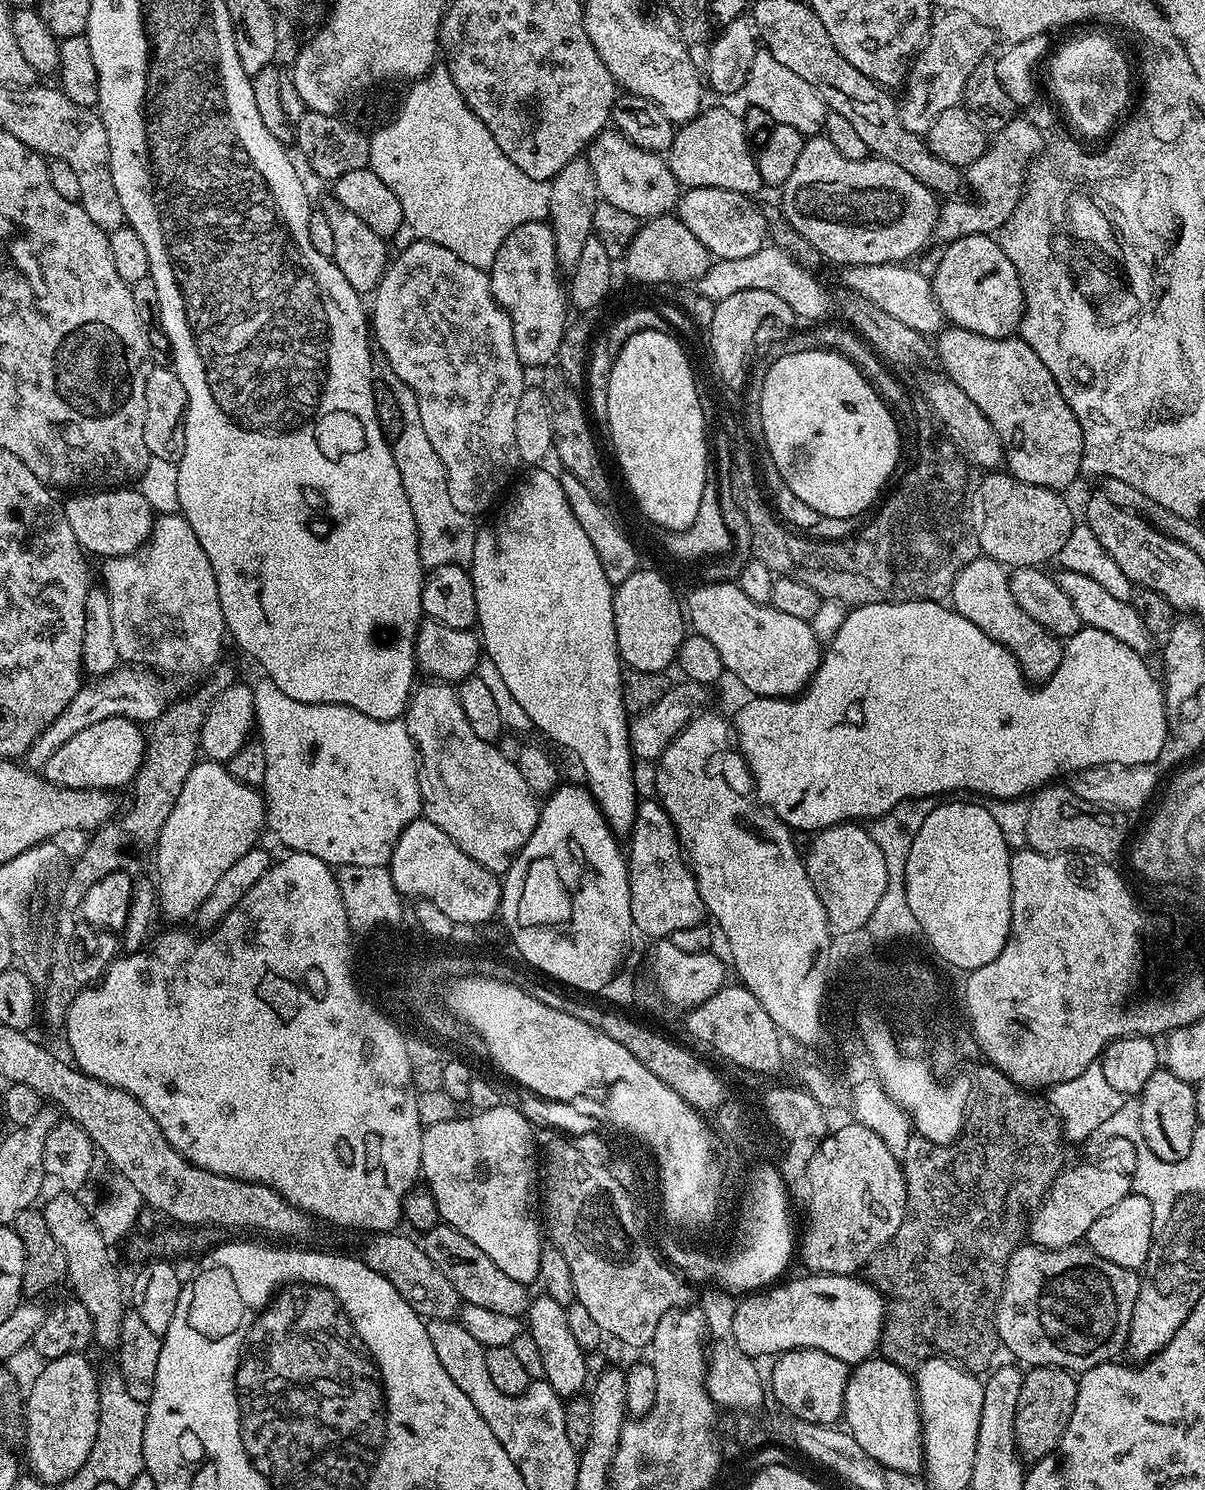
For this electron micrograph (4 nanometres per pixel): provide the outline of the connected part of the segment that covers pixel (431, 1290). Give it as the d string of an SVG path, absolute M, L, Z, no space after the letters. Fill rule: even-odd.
M376 1234L364 1248L362 1259L370 1270L382 1274L402 1298L414 1309L425 1321L430 1320L454 1320L462 1307L462 1301L458 1290L450 1286L450 1282L434 1262L424 1253L423 1247L411 1240L413 1237L396 1236L397 1234Z

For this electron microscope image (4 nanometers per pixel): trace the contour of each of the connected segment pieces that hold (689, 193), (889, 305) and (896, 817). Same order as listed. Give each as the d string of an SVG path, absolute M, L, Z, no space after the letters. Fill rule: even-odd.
M690 188L680 197L678 219L716 260L747 258L749 254L758 254L770 240L768 220L752 200L755 199L751 195L734 190Z
M903 263L848 266L843 269L844 284L849 288L849 293L869 300L906 326L923 334L939 333L945 327L946 317L932 292L932 281L918 269L908 267L912 266L905 266Z
M931 799L906 800L871 821L870 831L874 843L878 846L878 850L882 850L882 858L886 862L886 891L882 893L882 899L866 925L866 932L869 932L871 941L916 935L918 918L910 911L910 902L906 902L906 858L910 858L910 846L914 846L914 838L918 838L925 831L932 807L934 804Z

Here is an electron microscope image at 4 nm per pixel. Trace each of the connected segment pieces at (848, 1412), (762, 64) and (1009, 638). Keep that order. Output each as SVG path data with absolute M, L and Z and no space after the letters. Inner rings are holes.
M869 1358L851 1369L844 1399L843 1423L857 1440L861 1453L877 1460L885 1469L916 1474L924 1467L924 1435L920 1429L920 1401L916 1398L915 1379L905 1369L883 1358Z
M762 50L758 54L754 54L754 62L750 65L750 74L746 74L746 86L742 93L743 99L748 99L747 103L758 110L766 110L766 114L770 114L773 124L781 124L782 126L794 126L794 130L798 130L806 138L821 135L824 131L824 123L828 117L829 109L824 103L818 90L814 86L810 86L804 78L798 77L787 66L782 66L778 59L767 50Z
M979 558L966 567L964 574L964 579L952 586L950 595L951 607L959 616L974 622L978 630L982 630L1014 654L1020 652L1020 640L1024 640L1024 636L1036 636L1036 644L1044 644L1044 640L1040 640L1040 632L1036 632L1036 625L1039 623L1034 622L1030 614L1026 614L1026 610L1022 610L1022 606L1014 602L1014 594L1010 594L1010 572L1005 565L997 560Z

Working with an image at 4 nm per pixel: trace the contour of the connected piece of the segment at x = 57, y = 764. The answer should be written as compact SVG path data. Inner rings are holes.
M111 716L102 722L94 722L94 726L86 726L86 730L78 730L70 742L62 742L60 749L45 762L42 776L60 788L98 788L119 790L123 784L131 785L144 760L145 729L137 721L127 720L125 716Z

